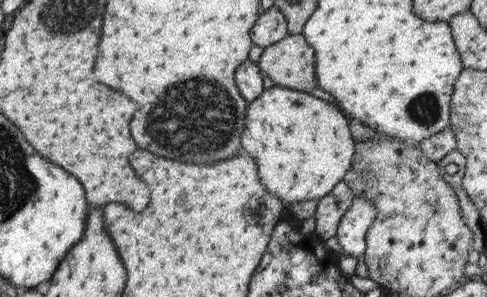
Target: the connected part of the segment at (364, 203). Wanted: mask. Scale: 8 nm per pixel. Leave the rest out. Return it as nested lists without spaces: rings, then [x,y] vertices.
[[[353,197],[351,206],[345,211],[337,224],[335,238],[342,255],[361,255],[365,250],[367,227],[375,220],[373,202],[367,198]]]

